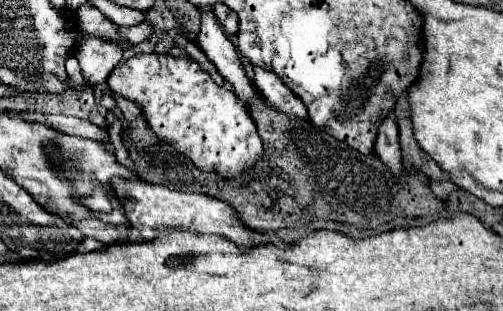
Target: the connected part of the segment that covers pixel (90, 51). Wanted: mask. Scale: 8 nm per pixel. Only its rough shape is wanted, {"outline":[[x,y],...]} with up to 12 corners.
{"outline":[[87,37],[77,48],[85,83],[99,85],[119,65],[123,51]]}

